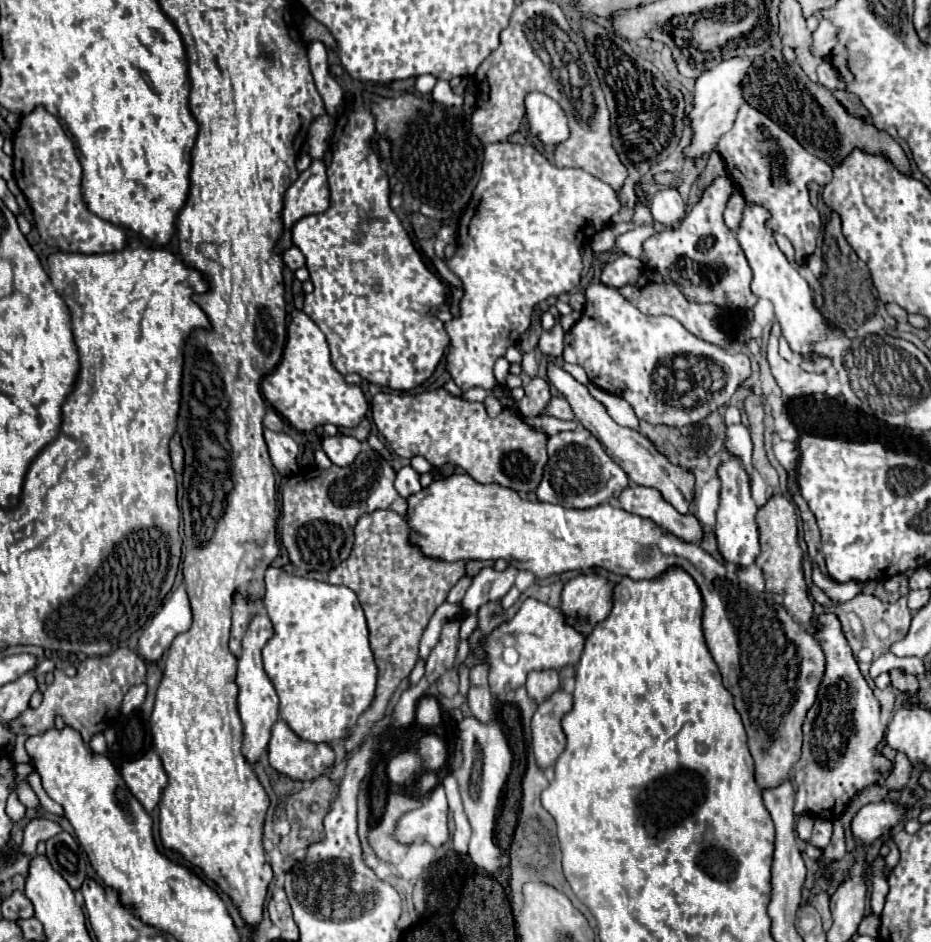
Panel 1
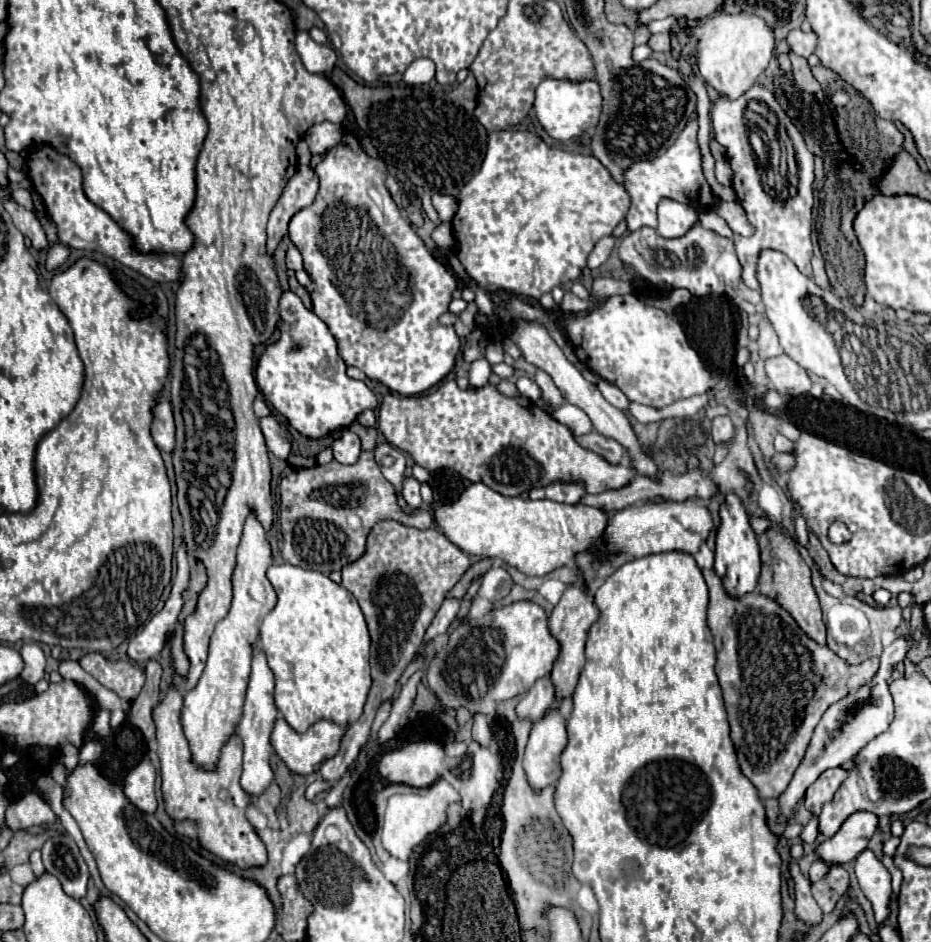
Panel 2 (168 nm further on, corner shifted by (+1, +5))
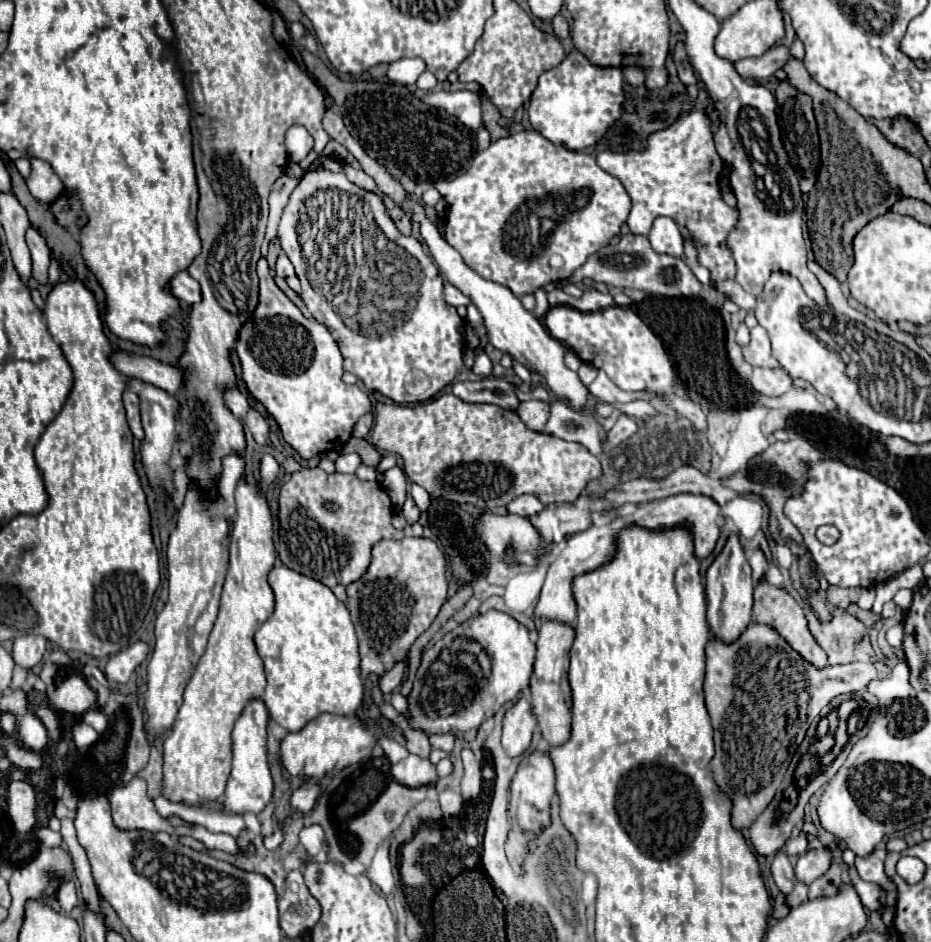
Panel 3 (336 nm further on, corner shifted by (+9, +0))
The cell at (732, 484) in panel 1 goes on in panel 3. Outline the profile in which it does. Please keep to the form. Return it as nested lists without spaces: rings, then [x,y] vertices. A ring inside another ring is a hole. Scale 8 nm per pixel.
[[[733,535],[725,543],[721,555],[707,569],[707,583],[705,583],[707,625],[709,625],[715,639],[731,645],[741,637],[741,633],[747,629],[747,625],[751,623],[751,617],[753,617],[751,615],[753,589],[755,589],[755,583],[751,579],[751,567],[747,563],[747,557],[745,557],[739,537]]]

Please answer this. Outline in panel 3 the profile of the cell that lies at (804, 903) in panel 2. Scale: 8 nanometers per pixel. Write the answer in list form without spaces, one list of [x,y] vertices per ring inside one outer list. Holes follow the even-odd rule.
[[[779,851],[771,863],[771,875],[773,875],[773,881],[775,885],[779,887],[779,891],[783,893],[791,893],[793,891],[793,885],[795,885],[795,877],[793,877],[793,867],[789,863],[789,857]]]

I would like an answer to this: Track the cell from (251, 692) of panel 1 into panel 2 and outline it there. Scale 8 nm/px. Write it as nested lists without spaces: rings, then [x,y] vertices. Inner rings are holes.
[[[253,644],[253,664],[251,664],[251,676],[249,676],[249,686],[247,686],[247,696],[243,704],[243,716],[239,722],[239,736],[243,740],[243,774],[241,774],[241,786],[251,794],[259,796],[271,782],[273,782],[273,770],[269,766],[269,756],[271,756],[271,744],[269,736],[273,730],[273,722],[277,716],[273,692],[275,692],[275,678],[271,668],[267,666],[265,652],[261,650],[261,644]]]

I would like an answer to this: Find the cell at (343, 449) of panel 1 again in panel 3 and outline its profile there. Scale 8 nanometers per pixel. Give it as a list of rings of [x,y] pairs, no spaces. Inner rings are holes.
[[[341,453],[341,457],[335,461],[337,473],[355,473],[355,469],[361,465],[361,457],[357,453]]]

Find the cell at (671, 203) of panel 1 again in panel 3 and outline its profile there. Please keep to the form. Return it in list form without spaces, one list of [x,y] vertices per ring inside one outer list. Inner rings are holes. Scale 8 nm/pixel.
[[[657,217],[657,221],[651,227],[649,241],[657,253],[671,255],[671,257],[683,255],[683,237],[675,221],[669,217]]]

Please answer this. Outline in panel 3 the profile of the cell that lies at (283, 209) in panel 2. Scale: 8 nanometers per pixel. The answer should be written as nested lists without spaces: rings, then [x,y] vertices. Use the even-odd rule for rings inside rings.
[[[261,259],[257,263],[259,275],[259,305],[253,311],[251,323],[243,323],[239,329],[239,339],[235,345],[237,357],[241,361],[241,377],[247,383],[249,393],[261,401],[267,411],[275,417],[281,427],[283,439],[303,457],[311,459],[313,455],[327,453],[327,451],[341,451],[343,445],[349,441],[353,425],[361,415],[371,411],[371,401],[365,391],[357,385],[345,385],[341,381],[343,375],[343,357],[341,351],[327,331],[325,325],[317,323],[315,319],[307,319],[275,285],[273,277],[269,275],[267,261]]]

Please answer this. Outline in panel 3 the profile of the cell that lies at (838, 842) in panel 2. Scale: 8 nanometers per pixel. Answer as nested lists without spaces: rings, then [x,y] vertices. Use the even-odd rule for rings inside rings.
[[[811,849],[803,857],[799,857],[799,861],[795,865],[797,881],[811,885],[817,877],[821,877],[831,865],[831,849],[827,849],[827,851],[829,853],[823,853],[823,849]]]

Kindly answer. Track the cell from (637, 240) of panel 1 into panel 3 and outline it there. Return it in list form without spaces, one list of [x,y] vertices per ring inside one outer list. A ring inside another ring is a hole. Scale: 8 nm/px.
[[[691,111],[689,115],[677,119],[673,125],[669,125],[667,129],[661,129],[657,133],[651,133],[647,139],[647,149],[643,151],[601,151],[597,155],[597,163],[603,171],[617,175],[621,179],[621,183],[625,185],[633,207],[627,219],[627,225],[631,229],[633,235],[643,235],[647,237],[651,231],[653,221],[663,215],[663,217],[671,217],[683,239],[691,241],[697,249],[697,261],[709,269],[711,273],[711,281],[721,283],[727,279],[735,277],[735,261],[731,255],[731,249],[725,247],[725,241],[731,233],[733,227],[737,227],[739,223],[739,213],[735,207],[729,207],[723,199],[721,199],[721,189],[719,189],[719,171],[723,169],[723,161],[719,165],[719,153],[715,151],[715,143],[713,143],[713,131],[711,131],[711,119],[703,113],[703,111]]]

